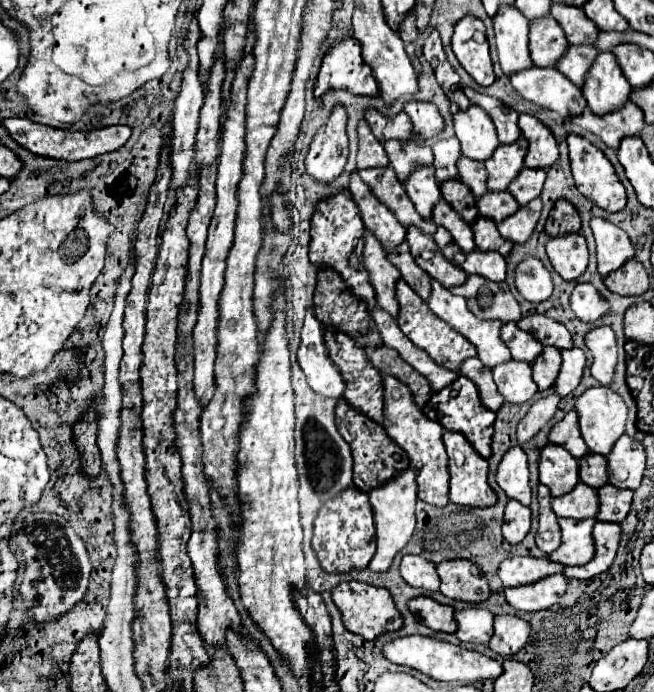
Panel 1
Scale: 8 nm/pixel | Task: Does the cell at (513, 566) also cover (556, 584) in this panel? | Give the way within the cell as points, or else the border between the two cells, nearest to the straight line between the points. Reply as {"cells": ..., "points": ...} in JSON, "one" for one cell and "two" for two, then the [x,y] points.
{"cells":"two","points":[[503,588],[531,585],[532,583],[536,583],[536,581],[540,581],[540,579],[545,579],[550,575],[562,573]]}

